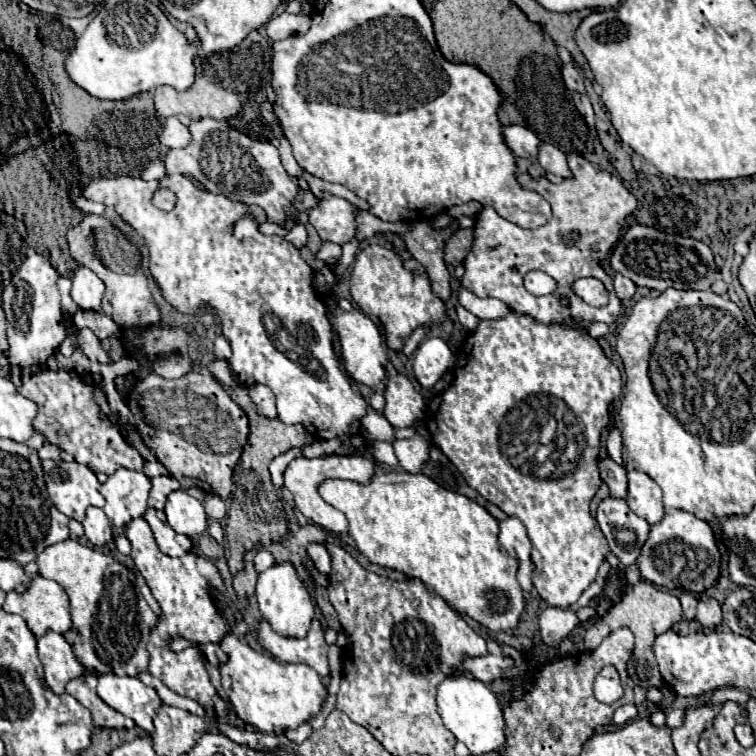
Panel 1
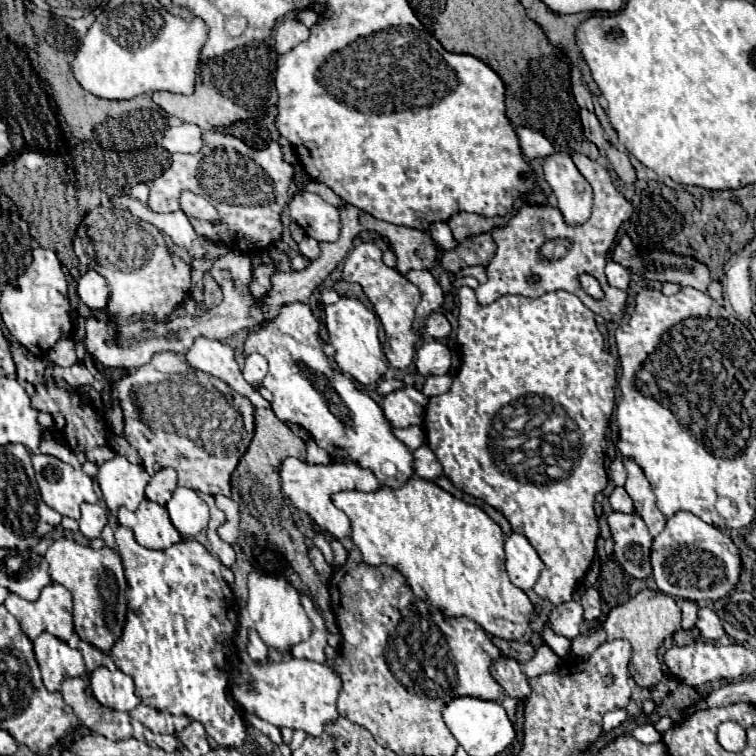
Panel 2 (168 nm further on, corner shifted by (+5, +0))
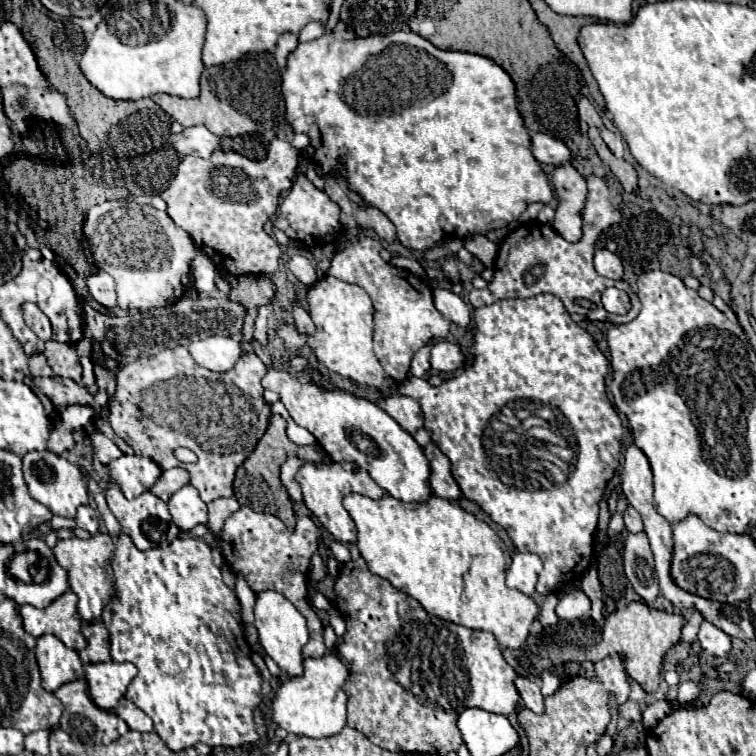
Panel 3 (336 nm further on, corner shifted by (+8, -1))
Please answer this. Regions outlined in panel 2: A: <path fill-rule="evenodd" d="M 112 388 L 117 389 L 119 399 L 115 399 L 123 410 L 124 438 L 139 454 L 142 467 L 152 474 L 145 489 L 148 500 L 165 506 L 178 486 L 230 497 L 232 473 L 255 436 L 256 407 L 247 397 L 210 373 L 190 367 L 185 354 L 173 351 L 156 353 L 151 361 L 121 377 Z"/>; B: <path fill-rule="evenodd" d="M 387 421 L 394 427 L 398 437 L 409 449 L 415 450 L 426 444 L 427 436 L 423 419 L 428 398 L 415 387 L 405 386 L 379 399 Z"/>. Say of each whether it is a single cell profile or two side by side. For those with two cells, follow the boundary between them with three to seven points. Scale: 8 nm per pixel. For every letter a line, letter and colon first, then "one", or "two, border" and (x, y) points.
A: two, border (152, 474), (160, 468), (171, 467), (177, 474), (178, 485)
B: two, border (422, 426), (411, 425), (394, 428)

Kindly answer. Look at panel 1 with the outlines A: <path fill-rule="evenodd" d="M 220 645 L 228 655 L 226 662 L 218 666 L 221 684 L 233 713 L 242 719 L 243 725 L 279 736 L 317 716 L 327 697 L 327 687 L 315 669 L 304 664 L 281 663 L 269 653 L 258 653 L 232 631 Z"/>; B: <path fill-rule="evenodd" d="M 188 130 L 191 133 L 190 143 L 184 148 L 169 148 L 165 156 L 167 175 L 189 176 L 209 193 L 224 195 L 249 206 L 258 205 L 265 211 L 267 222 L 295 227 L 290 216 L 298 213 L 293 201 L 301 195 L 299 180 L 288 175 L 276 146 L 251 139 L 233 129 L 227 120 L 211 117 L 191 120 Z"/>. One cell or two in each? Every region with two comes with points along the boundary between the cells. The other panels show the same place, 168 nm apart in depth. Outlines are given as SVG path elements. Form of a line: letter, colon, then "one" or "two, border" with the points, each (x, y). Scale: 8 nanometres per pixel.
A: one
B: one

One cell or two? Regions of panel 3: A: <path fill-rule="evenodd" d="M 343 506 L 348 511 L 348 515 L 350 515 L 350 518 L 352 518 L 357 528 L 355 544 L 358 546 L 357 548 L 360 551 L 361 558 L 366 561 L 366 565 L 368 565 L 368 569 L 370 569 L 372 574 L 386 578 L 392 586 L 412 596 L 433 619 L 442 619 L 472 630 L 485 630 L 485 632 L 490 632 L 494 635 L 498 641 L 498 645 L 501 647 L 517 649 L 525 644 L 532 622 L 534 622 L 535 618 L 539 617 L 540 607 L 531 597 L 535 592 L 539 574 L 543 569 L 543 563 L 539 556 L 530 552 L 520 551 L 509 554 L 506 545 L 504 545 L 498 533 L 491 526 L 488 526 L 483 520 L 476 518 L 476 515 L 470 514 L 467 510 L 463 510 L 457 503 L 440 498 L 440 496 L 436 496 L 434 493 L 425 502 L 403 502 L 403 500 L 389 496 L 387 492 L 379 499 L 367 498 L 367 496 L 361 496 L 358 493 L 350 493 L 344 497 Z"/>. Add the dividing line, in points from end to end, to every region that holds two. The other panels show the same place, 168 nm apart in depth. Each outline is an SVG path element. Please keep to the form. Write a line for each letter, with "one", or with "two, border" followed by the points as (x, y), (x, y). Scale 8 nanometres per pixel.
A: two, border (511, 554), (504, 582), (509, 587), (519, 589), (530, 596)

